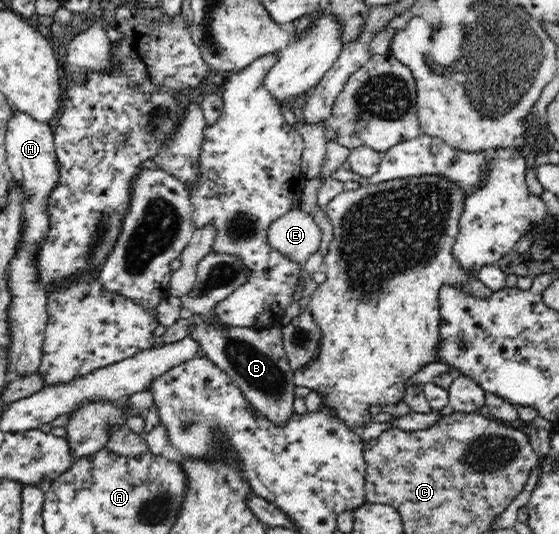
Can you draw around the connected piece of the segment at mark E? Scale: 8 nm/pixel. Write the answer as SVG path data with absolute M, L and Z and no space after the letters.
M298 208L276 218L266 232L266 243L289 262L298 264L317 252L321 238L322 231L314 219Z

